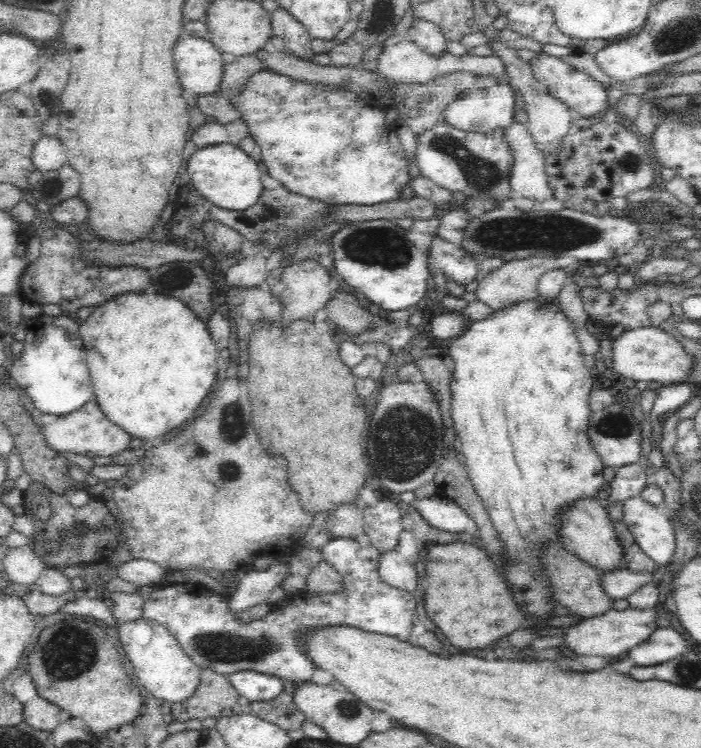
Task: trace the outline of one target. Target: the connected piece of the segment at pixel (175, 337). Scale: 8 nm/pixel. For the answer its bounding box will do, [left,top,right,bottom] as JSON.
[79,291,219,442]

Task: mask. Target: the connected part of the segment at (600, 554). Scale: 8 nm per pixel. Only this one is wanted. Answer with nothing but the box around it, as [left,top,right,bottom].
[559,498,626,572]

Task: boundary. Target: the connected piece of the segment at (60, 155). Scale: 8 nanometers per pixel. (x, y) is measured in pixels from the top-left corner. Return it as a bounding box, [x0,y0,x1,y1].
[31,135,69,173]

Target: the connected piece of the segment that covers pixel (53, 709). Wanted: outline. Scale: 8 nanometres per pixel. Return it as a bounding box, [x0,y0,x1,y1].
[23,695,62,731]

